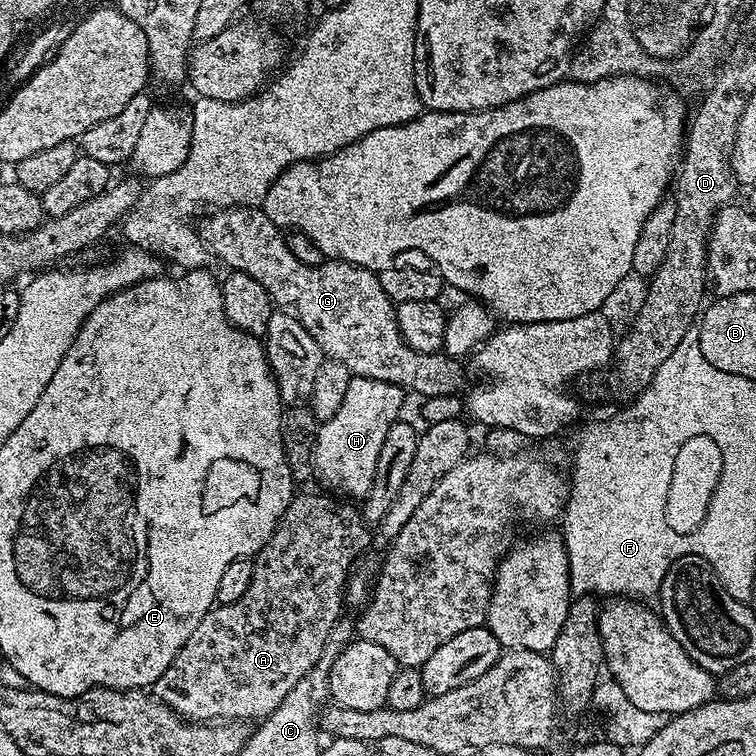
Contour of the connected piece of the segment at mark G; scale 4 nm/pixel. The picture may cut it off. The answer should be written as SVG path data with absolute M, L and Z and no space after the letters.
M259 207L222 208L211 213L198 224L201 240L213 257L225 264L225 269L250 274L270 294L273 305L287 310L296 316L310 330L314 342L324 351L325 357L342 362L352 371L353 376L365 376L382 382L397 384L409 393L417 392L420 398L438 395L454 395L461 391L464 384L464 368L455 356L443 351L422 354L405 342L398 330L396 305L382 290L380 277L373 269L357 264L348 264L344 260L325 259L318 264L303 264L290 250L285 233Z

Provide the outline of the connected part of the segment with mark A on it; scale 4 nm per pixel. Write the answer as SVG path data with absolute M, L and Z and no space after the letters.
M312 492L306 493L305 496L293 495L290 506L282 514L274 534L254 557L250 587L246 589L246 594L242 594L242 598L238 598L238 602L213 607L212 611L206 614L206 618L202 618L202 622L198 622L194 634L190 634L190 638L186 638L182 650L178 650L178 654L174 654L174 662L170 662L170 666L166 666L164 673L157 678L154 685L156 699L184 717L185 720L193 722L252 722L257 718L269 716L282 702L282 698L286 698L286 694L290 694L290 690L294 690L294 685L305 676L306 670L310 670L310 666L314 666L314 662L318 662L318 658L322 658L326 638L330 638L330 630L342 616L340 607L344 604L344 583L348 580L348 571L351 570L352 563L363 554L364 547L368 544L370 528L363 515L357 509L356 512L352 509L355 507L351 503L340 498L333 498L328 494L320 495L324 496L315 496Z

